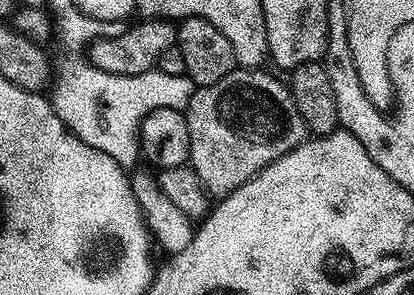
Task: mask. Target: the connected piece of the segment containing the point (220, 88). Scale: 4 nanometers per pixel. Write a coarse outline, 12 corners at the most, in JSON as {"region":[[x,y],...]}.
{"region":[[235,67],[184,109],[221,198],[307,139],[289,87]]}

